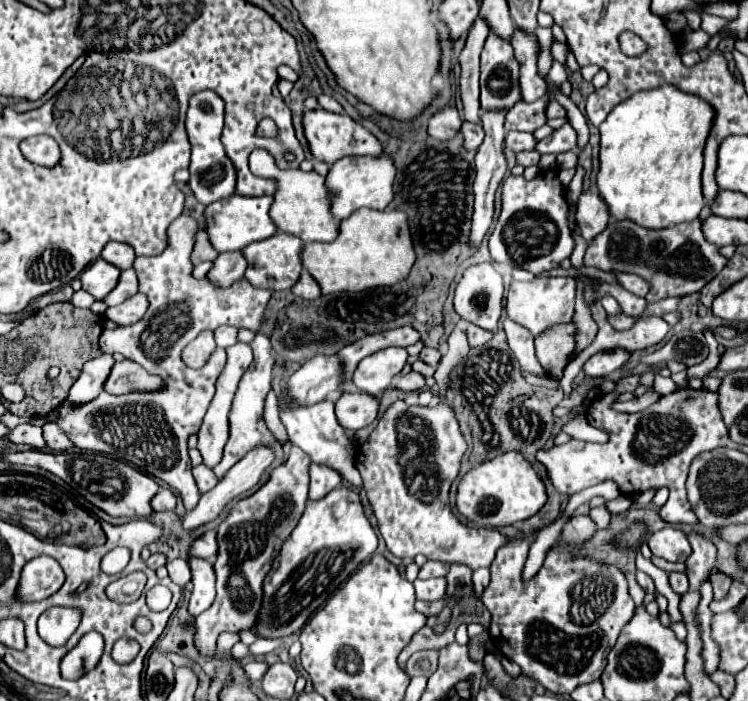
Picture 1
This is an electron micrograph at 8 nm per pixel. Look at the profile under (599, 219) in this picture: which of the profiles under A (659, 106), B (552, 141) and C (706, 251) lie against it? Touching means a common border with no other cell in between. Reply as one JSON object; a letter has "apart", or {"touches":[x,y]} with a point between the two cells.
{"A":{"touches":[604,200]},"B":"apart","C":{"touches":[601,230]}}

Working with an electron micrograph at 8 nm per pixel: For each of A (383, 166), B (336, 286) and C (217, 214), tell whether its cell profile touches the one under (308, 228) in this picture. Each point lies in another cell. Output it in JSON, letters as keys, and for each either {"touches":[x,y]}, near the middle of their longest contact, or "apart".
{"A":{"touches":[330,210]},"B":{"touches":[326,241]},"C":{"touches":[269,214]}}

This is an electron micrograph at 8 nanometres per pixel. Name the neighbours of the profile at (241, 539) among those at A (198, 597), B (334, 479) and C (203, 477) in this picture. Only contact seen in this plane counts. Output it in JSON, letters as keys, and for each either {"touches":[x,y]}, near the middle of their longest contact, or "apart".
{"A":{"touches":[214,588]},"B":{"touches":[308,480]},"C":"apart"}

